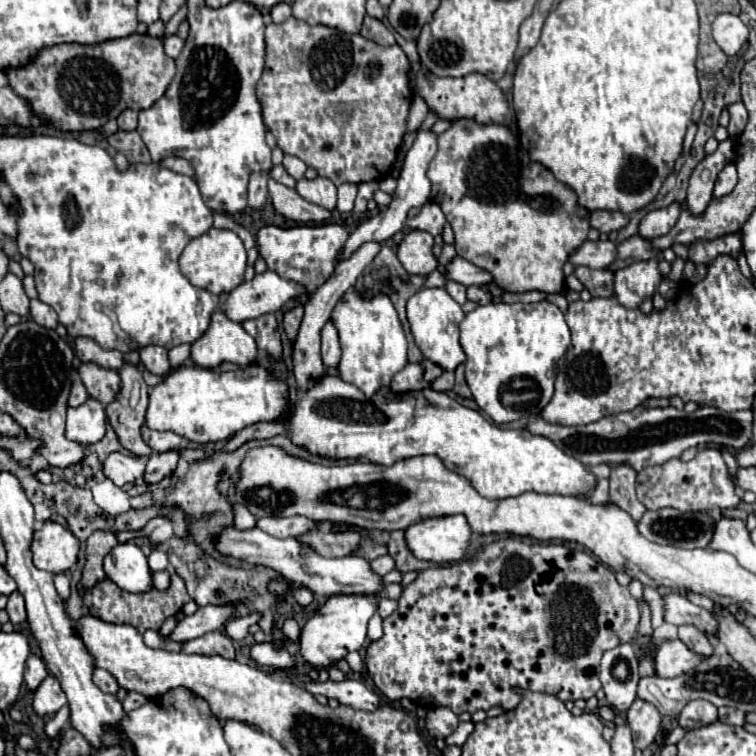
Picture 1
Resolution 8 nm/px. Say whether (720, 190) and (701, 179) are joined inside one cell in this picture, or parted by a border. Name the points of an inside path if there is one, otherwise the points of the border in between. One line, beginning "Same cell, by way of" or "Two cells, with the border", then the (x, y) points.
Two cells, with the border (714, 198), (713, 189), (717, 177), (719, 176), (719, 173), (723, 170), (723, 167), (725, 167), (727, 163), (734, 162)

